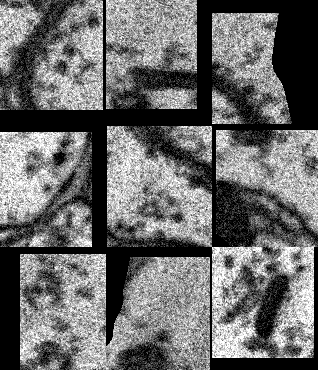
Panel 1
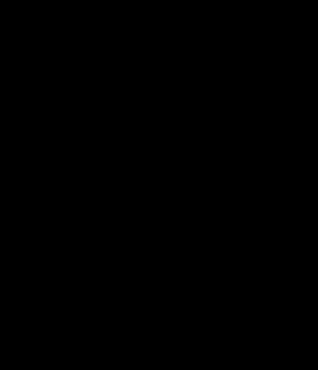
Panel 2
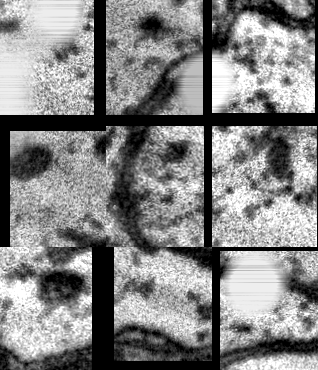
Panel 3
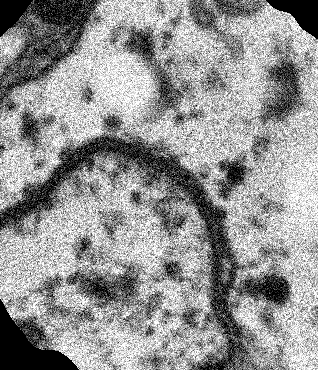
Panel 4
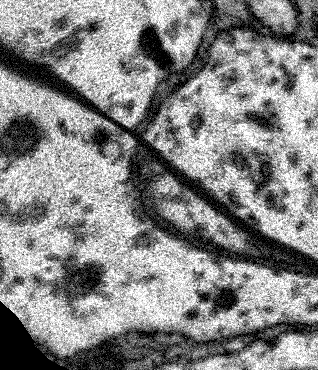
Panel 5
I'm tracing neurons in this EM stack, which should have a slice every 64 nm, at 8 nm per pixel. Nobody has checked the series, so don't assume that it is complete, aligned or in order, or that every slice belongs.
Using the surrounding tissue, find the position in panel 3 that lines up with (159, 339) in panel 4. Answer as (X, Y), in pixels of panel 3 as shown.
(286, 70)

